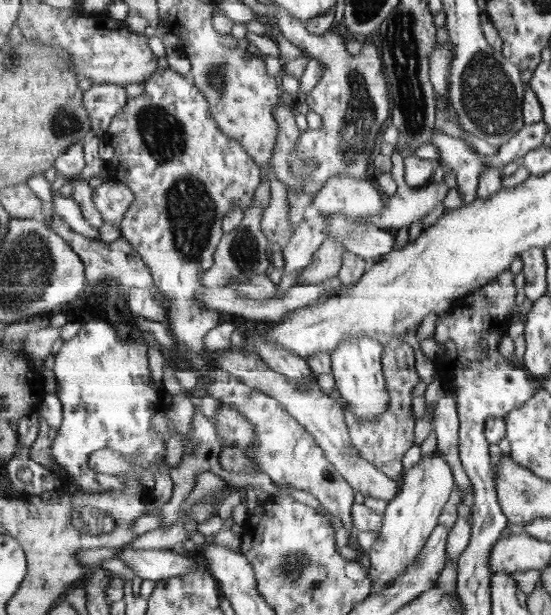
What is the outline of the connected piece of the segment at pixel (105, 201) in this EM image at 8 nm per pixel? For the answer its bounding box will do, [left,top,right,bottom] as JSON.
[93,179,136,224]

